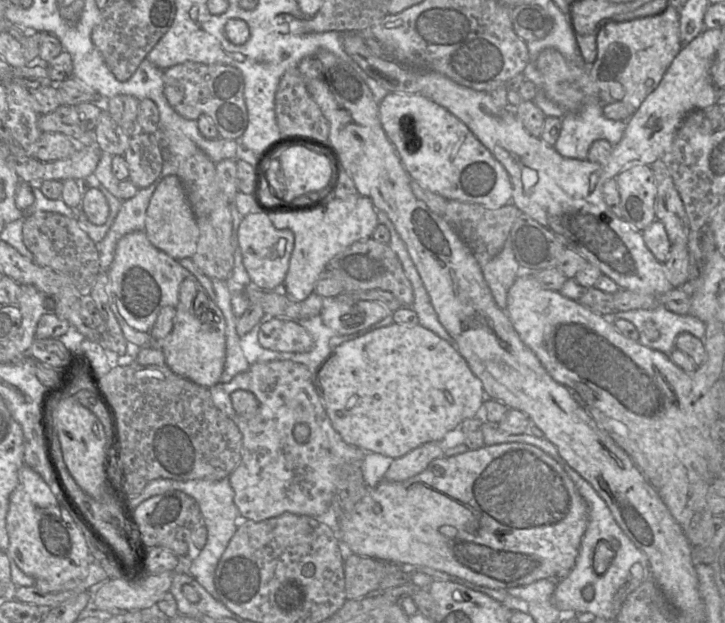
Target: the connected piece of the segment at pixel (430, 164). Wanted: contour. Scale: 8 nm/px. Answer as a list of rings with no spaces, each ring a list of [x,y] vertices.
[[[389,93],[379,103],[382,127],[407,174],[422,188],[447,200],[498,209],[511,201],[512,184],[503,165],[469,128],[422,94]]]

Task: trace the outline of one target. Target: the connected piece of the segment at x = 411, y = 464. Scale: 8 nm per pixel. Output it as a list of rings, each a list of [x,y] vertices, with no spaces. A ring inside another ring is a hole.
[[[439,442],[425,443],[406,455],[394,459],[385,473],[384,480],[388,482],[405,481],[424,471],[433,460],[443,456],[444,451]]]

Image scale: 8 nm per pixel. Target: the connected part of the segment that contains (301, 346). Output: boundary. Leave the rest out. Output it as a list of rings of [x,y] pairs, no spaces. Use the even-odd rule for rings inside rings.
[[[278,317],[261,324],[258,341],[264,349],[276,352],[306,353],[313,347],[313,338],[299,321]]]

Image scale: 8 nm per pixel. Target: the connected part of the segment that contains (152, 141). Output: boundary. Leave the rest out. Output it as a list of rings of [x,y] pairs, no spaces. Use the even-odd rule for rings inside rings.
[[[146,132],[130,138],[124,158],[129,168],[128,179],[138,189],[150,186],[160,175],[164,163],[157,137]]]

